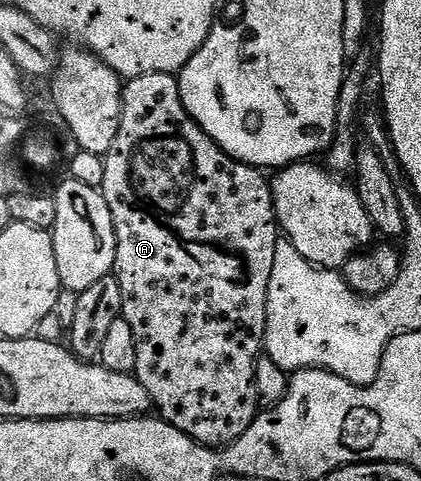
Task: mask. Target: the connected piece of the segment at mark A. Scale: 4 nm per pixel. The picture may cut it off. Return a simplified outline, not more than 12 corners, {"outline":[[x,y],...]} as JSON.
{"outline":[[123,86],[100,190],[133,374],[228,447],[260,410],[271,180]]}

